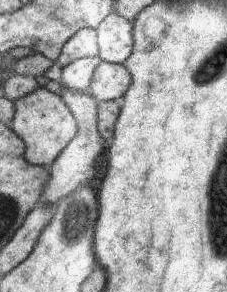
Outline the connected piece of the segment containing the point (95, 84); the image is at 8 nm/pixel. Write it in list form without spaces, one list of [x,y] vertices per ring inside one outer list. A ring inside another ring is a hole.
[[[103,60],[95,68],[88,92],[97,100],[114,101],[124,96],[131,84],[131,72],[128,67]]]

